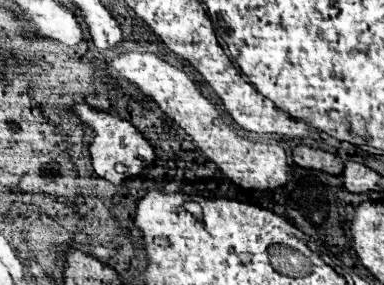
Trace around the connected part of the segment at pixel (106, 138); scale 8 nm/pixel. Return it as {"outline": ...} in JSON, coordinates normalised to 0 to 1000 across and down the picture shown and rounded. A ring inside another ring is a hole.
{"outline":[[[203,358],[188,365],[182,386],[214,421],[224,428],[240,456],[245,456],[245,484],[234,498],[234,554],[240,554],[240,582],[245,604],[276,632],[286,632],[292,646],[313,646],[323,625],[339,618],[359,618],[375,582],[385,582],[401,561],[401,526],[396,512],[375,491],[375,477],[328,421],[307,414],[302,400],[281,400],[276,386],[250,386],[234,379],[224,358]],[[323,582],[323,596],[313,589]]]}

